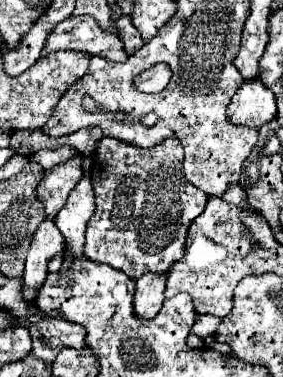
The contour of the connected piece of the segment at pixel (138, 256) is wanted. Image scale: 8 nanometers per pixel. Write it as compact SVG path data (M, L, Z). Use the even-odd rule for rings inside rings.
M103 137L95 151L95 163L91 171L93 191L95 191L95 213L87 225L87 241L83 255L95 263L107 263L113 269L127 273L137 281L143 273L167 275L171 265L175 265L185 251L185 235L189 225L195 221L207 203L207 195L193 187L183 175L183 147L177 139L165 139L153 149L129 147L125 143L115 143L115 139Z

